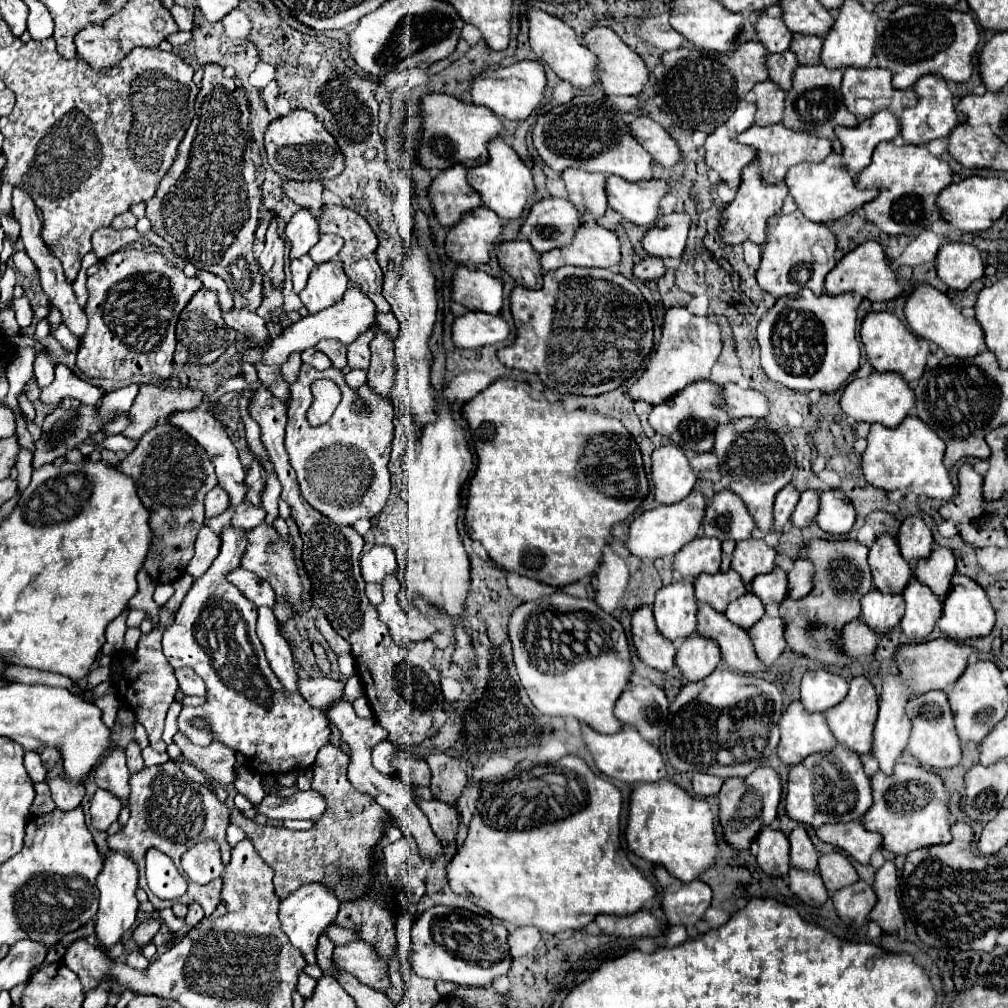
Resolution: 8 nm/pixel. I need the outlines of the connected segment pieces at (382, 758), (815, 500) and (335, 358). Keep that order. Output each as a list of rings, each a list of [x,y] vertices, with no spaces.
[[[381,741],[379,745],[375,745],[371,749],[371,759],[373,759],[373,767],[377,771],[381,771],[383,775],[393,775],[395,767],[391,765],[391,755],[395,753],[395,745],[391,741]]]
[[[807,489],[801,493],[801,499],[799,499],[799,503],[791,515],[791,521],[795,527],[803,529],[815,519],[817,511],[819,511],[819,493],[813,489]]]
[[[319,341],[317,349],[331,359],[335,369],[343,369],[347,365],[347,347],[339,341]]]

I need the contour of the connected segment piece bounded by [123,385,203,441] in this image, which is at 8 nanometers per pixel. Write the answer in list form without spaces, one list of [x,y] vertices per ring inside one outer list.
[[[143,385],[129,411],[129,425],[125,437],[139,441],[143,433],[159,421],[167,421],[177,411],[191,411],[201,405],[203,393],[199,389],[161,389]]]

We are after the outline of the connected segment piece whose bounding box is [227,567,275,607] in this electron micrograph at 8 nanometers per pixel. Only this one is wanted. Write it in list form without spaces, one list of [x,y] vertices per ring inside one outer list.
[[[241,567],[233,569],[227,575],[227,581],[233,583],[255,605],[259,605],[259,607],[261,605],[265,605],[265,607],[273,607],[275,605],[275,591],[271,589],[271,585],[267,585],[267,581],[259,579],[251,571],[245,571]]]

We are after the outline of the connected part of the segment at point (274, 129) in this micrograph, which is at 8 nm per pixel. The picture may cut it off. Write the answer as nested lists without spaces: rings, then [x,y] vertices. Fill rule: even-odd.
[[[293,109],[289,115],[279,117],[267,125],[265,149],[269,165],[283,177],[295,181],[321,181],[337,177],[343,169],[343,153],[335,145],[335,139],[323,129],[323,123],[309,111]]]

